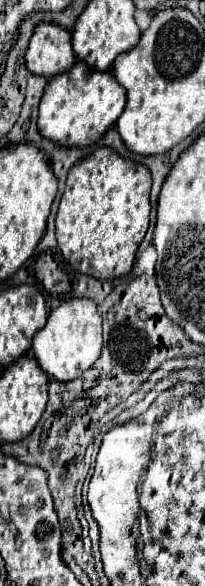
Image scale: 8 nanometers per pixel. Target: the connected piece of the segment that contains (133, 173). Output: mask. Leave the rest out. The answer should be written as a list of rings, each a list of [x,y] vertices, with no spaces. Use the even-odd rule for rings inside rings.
[[[99,148],[71,166],[55,218],[57,244],[69,266],[97,280],[129,274],[137,248],[149,228],[151,172],[111,148]]]

